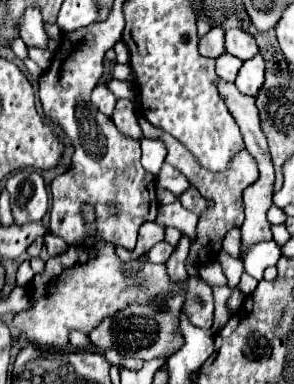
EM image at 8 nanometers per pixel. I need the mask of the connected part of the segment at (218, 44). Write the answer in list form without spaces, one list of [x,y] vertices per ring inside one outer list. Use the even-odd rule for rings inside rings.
[[[212,28],[206,36],[200,38],[198,50],[206,58],[218,58],[224,52],[224,30],[222,28]]]

